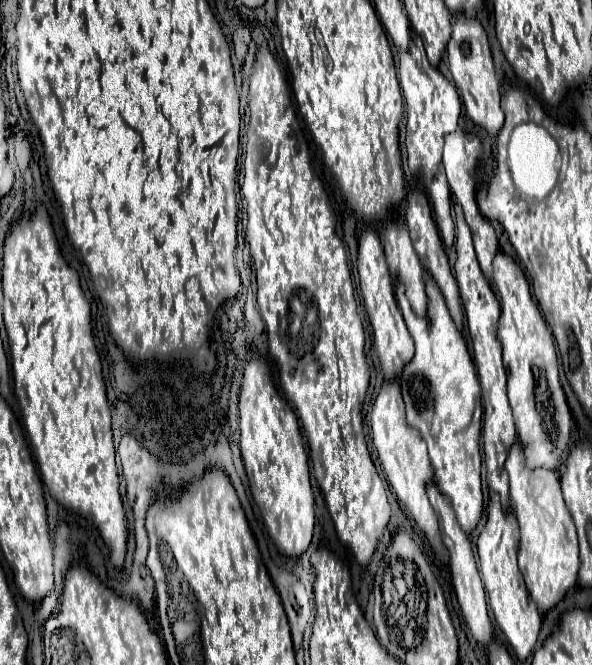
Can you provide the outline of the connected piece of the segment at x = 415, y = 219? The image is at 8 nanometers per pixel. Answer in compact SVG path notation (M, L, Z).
M414 190L408 194L408 208L406 208L406 224L408 224L408 230L410 230L410 240L412 240L412 246L422 262L422 266L426 268L426 272L434 278L434 282L438 284L444 300L446 300L446 306L450 310L450 316L452 320L456 322L458 330L462 330L462 320L464 320L464 312L462 312L462 306L460 306L460 294L458 294L458 286L456 286L456 280L450 272L450 266L448 266L448 258L446 258L446 252L442 248L442 242L440 242L440 236L438 236L438 230L436 230L436 224L432 220L432 212L430 212L430 206L428 206L428 200L426 196L420 192L420 190Z

